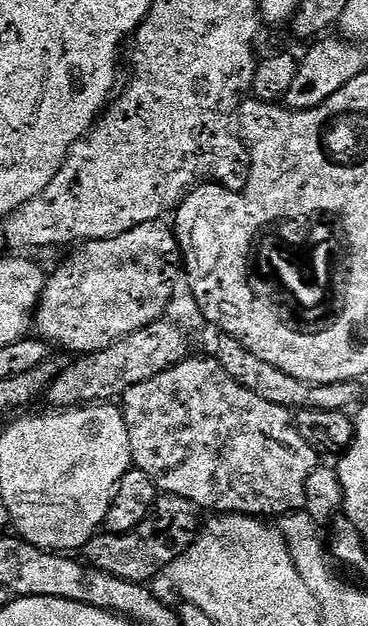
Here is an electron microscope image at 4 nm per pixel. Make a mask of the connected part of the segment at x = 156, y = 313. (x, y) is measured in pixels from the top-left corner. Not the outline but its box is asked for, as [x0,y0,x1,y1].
[34,221,182,357]

